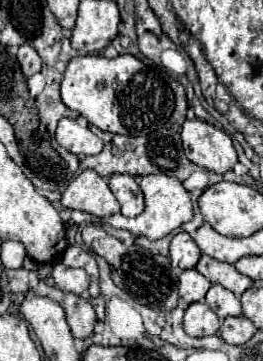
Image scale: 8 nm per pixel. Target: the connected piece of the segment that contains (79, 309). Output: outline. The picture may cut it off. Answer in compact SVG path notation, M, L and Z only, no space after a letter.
M46 264L38 266L40 284L34 290L34 294L56 300L66 310L66 318L68 318L68 324L72 328L74 338L88 338L94 332L94 324L96 324L96 312L92 308L92 304L86 298L82 298L82 296L76 296L76 294L70 294L70 292L62 292L56 286L48 286L44 282L44 278L50 276L48 270L50 270L50 266L46 266Z

